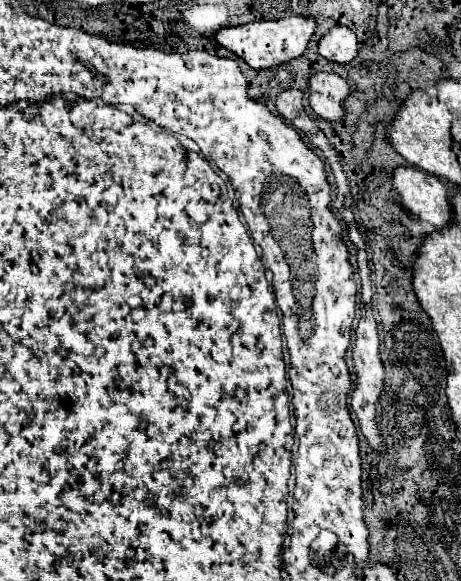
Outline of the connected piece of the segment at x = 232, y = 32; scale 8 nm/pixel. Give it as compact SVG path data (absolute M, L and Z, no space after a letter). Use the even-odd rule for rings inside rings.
M290 16L282 20L262 20L262 22L242 24L242 26L220 28L212 36L212 40L218 46L244 58L254 70L270 70L270 68L282 66L284 62L300 58L308 50L308 44L316 32L316 26L318 22L314 16Z

